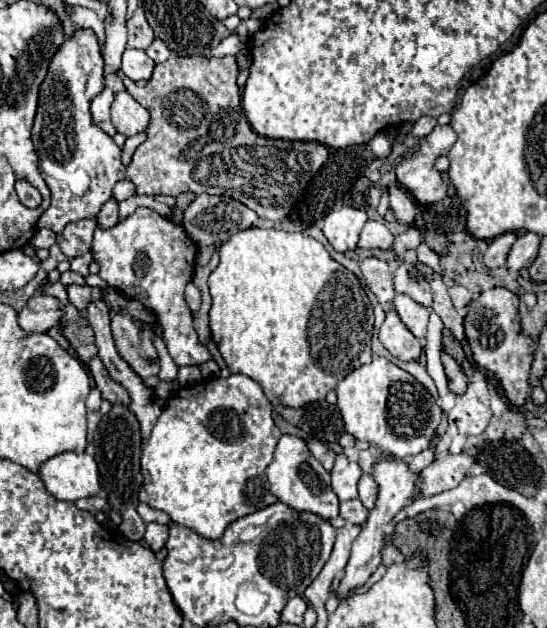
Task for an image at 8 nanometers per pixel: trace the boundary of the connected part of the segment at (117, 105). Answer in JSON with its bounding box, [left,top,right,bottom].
[111,92,149,138]

